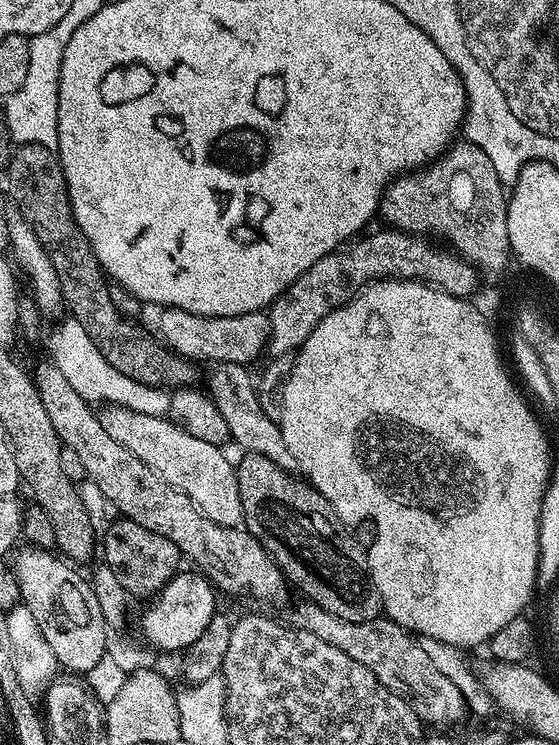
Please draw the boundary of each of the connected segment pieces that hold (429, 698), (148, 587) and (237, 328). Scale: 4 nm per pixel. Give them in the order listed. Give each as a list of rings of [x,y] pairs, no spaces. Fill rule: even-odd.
[[[303,598],[297,599],[297,601],[286,617],[287,623],[291,627],[301,628],[310,634],[318,634],[318,638],[322,638],[322,642],[330,642],[330,646],[342,650],[342,654],[354,658],[354,662],[366,666],[366,670],[370,670],[370,674],[374,674],[374,678],[378,678],[378,682],[382,682],[382,686],[386,686],[386,690],[401,696],[410,706],[410,710],[414,710],[416,717],[425,725],[456,724],[463,718],[464,712],[466,713],[464,695],[449,676],[442,674],[442,670],[438,670],[434,658],[430,658],[430,654],[426,654],[423,643],[413,633],[387,618],[370,622],[345,622],[335,614],[326,614],[326,610],[322,610],[322,606],[318,606],[314,602]]]
[[[116,518],[102,532],[102,560],[110,566],[110,570],[114,570],[115,576],[132,598],[155,597],[182,568],[180,551],[174,542],[170,542],[170,538],[162,538],[162,534],[154,534],[154,530],[146,530],[146,526],[138,526],[138,522],[123,518]]]
[[[165,308],[159,313],[160,332],[158,336],[163,343],[167,344],[173,352],[183,356],[185,360],[201,362],[208,360],[212,364],[243,364],[251,365],[251,360],[256,360],[267,349],[268,332],[270,322],[267,311],[251,312],[250,314],[238,314],[237,316],[203,316],[202,314],[190,314],[186,310],[177,308]]]

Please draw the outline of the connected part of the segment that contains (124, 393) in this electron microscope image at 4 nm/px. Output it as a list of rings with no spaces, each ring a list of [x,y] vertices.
[[[71,318],[65,319],[65,321],[65,324],[57,332],[49,334],[49,353],[47,352],[47,355],[52,363],[58,366],[58,370],[62,370],[66,382],[70,382],[70,386],[74,386],[74,390],[78,390],[78,394],[82,399],[89,402],[97,400],[100,406],[119,406],[134,410],[138,414],[167,417],[169,393],[165,389],[146,386],[142,382],[134,382],[134,378],[126,378],[126,374],[118,374],[118,370],[114,370],[114,366],[110,366],[110,362],[106,362],[106,358],[102,358],[98,346],[94,346],[94,342],[88,337],[86,330],[82,330],[79,322]]]

